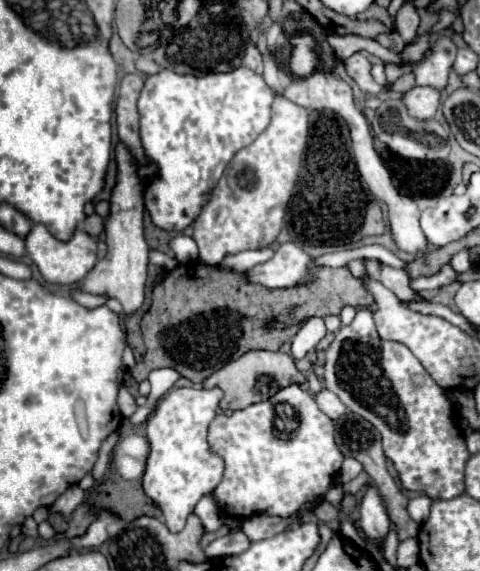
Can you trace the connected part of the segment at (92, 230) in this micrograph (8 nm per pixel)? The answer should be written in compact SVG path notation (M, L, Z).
M92 214L92 216L86 216L86 220L80 224L80 228L90 234L90 236L98 236L102 232L102 226L104 226L104 220L98 216L98 214Z

